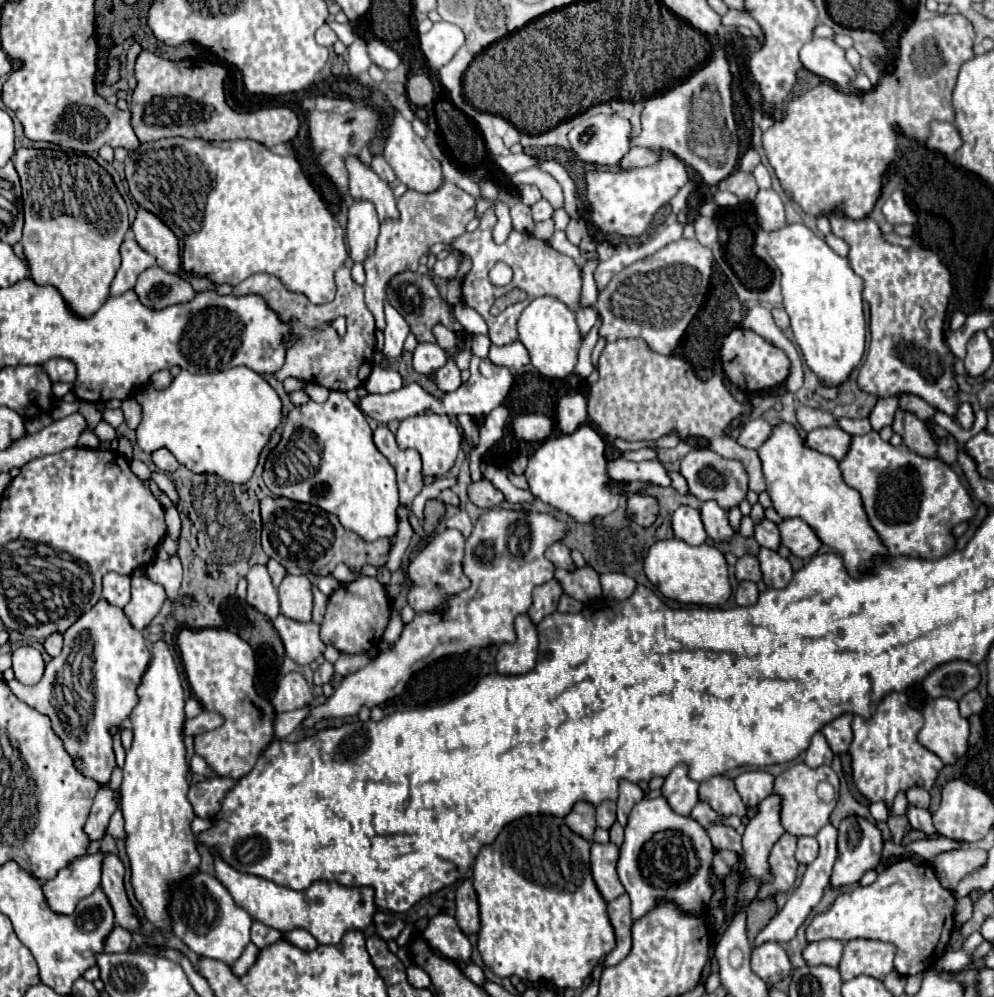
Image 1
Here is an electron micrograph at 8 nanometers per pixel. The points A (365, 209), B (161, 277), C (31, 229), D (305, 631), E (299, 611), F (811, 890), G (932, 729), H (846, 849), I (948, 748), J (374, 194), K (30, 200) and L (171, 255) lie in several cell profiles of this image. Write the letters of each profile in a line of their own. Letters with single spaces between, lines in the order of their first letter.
A
B
C K
D
E
F
G I
H
J
L

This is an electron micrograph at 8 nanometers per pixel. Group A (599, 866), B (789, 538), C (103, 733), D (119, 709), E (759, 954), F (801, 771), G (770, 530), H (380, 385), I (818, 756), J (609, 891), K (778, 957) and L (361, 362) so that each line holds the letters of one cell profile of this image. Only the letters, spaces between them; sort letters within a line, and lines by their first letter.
A J
B
C D
E K
F
G
H
I
L

